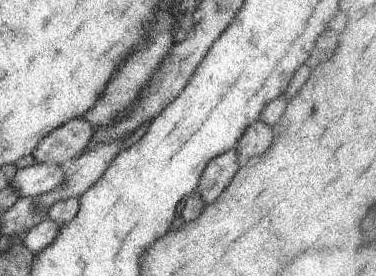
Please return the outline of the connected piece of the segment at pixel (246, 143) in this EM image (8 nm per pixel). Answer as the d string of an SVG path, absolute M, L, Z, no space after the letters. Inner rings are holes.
M262 120L255 121L252 125L249 125L235 145L240 157L240 163L243 164L247 159L267 150L272 140L273 129Z

